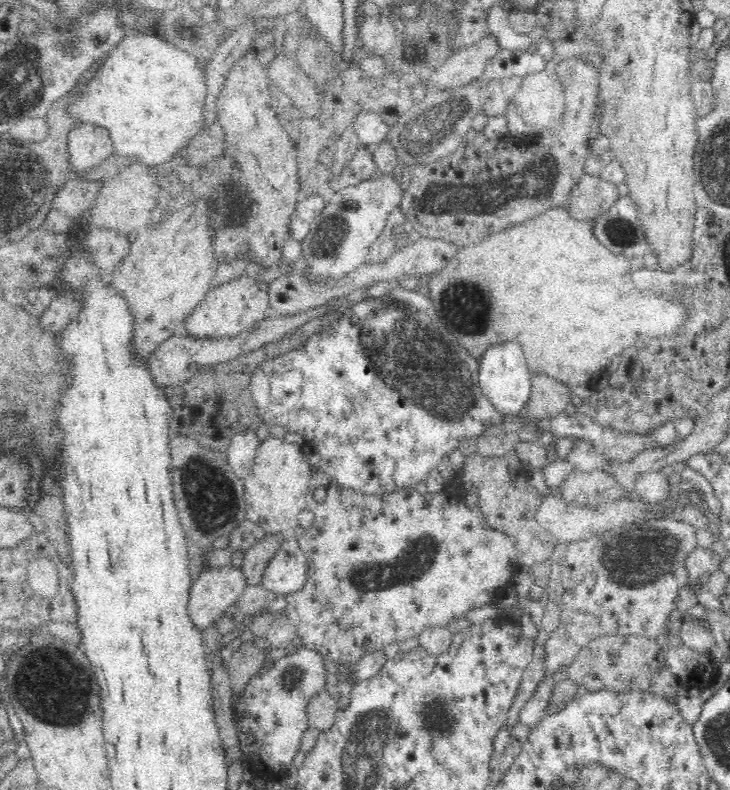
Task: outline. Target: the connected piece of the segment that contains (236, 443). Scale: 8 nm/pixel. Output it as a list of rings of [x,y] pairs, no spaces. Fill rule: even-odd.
[[[247,431],[245,434],[237,434],[231,442],[226,451],[228,462],[234,469],[234,473],[244,479],[250,474],[252,460],[259,441],[256,434]]]

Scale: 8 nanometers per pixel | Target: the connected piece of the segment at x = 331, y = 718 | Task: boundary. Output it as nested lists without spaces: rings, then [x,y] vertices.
[[[330,680],[326,682],[326,687],[318,694],[314,693],[312,700],[307,702],[308,730],[320,732],[320,730],[330,729],[336,720],[338,710],[336,696],[332,694],[333,684]]]

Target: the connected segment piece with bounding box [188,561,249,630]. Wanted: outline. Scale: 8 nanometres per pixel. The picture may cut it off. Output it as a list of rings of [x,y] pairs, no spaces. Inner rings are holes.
[[[230,561],[206,570],[190,588],[188,609],[196,627],[204,630],[214,618],[225,615],[248,585],[242,567]]]

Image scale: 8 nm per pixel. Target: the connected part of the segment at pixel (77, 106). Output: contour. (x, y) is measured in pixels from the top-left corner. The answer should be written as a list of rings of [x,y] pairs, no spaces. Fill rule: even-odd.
[[[148,34],[124,38],[120,42],[120,46],[116,46],[114,52],[108,56],[104,68],[90,82],[92,76],[88,76],[88,74],[92,74],[92,72],[96,72],[96,67],[88,71],[79,81],[78,88],[70,93],[73,100],[67,110],[80,122],[84,120],[84,122],[92,122],[92,124],[108,128],[110,136],[114,140],[114,150],[118,154],[136,158],[138,162],[148,164],[148,166],[158,166],[158,164],[170,162],[174,156],[178,156],[184,148],[188,148],[192,138],[196,138],[198,134],[202,134],[206,130],[206,108],[204,108],[206,94],[208,94],[206,74],[198,66],[196,58],[192,54],[184,52],[182,48],[168,44],[156,36],[148,36]]]

